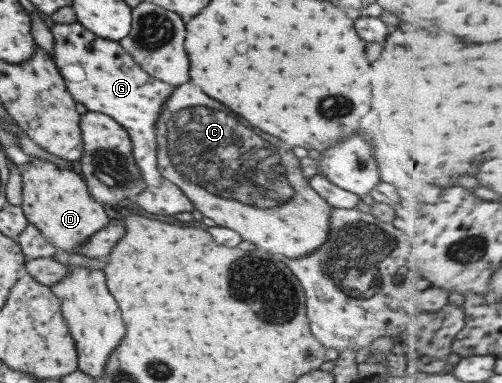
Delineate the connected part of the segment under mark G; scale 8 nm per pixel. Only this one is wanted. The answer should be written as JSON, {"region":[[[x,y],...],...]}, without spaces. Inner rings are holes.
{"region":[[[79,21],[71,24],[55,23],[51,32],[55,38],[53,56],[56,68],[75,103],[83,104],[87,111],[108,114],[131,138],[134,157],[146,184],[145,190],[136,197],[135,202],[151,214],[193,212],[193,203],[185,193],[176,184],[163,178],[158,169],[156,120],[165,110],[165,102],[175,87],[152,78],[117,41],[99,38]]]}

